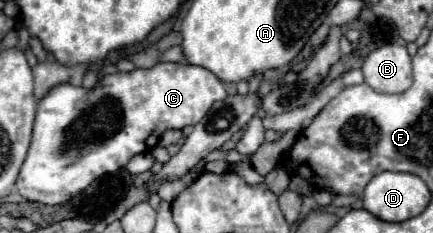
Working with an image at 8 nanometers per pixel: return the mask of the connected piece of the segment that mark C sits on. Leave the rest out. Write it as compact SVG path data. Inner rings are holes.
M160 62L148 70L132 70L132 72L116 72L106 74L94 88L82 88L74 84L56 84L50 88L42 100L38 100L38 112L32 130L32 142L28 156L22 164L22 170L16 180L18 192L30 200L40 204L64 204L76 192L82 192L104 174L114 174L116 170L124 168L126 162L136 156L152 150L160 134L170 128L182 130L184 126L198 124L206 112L212 108L214 102L224 100L226 88L220 78L216 78L210 70L192 66L192 64L174 64L174 62Z

